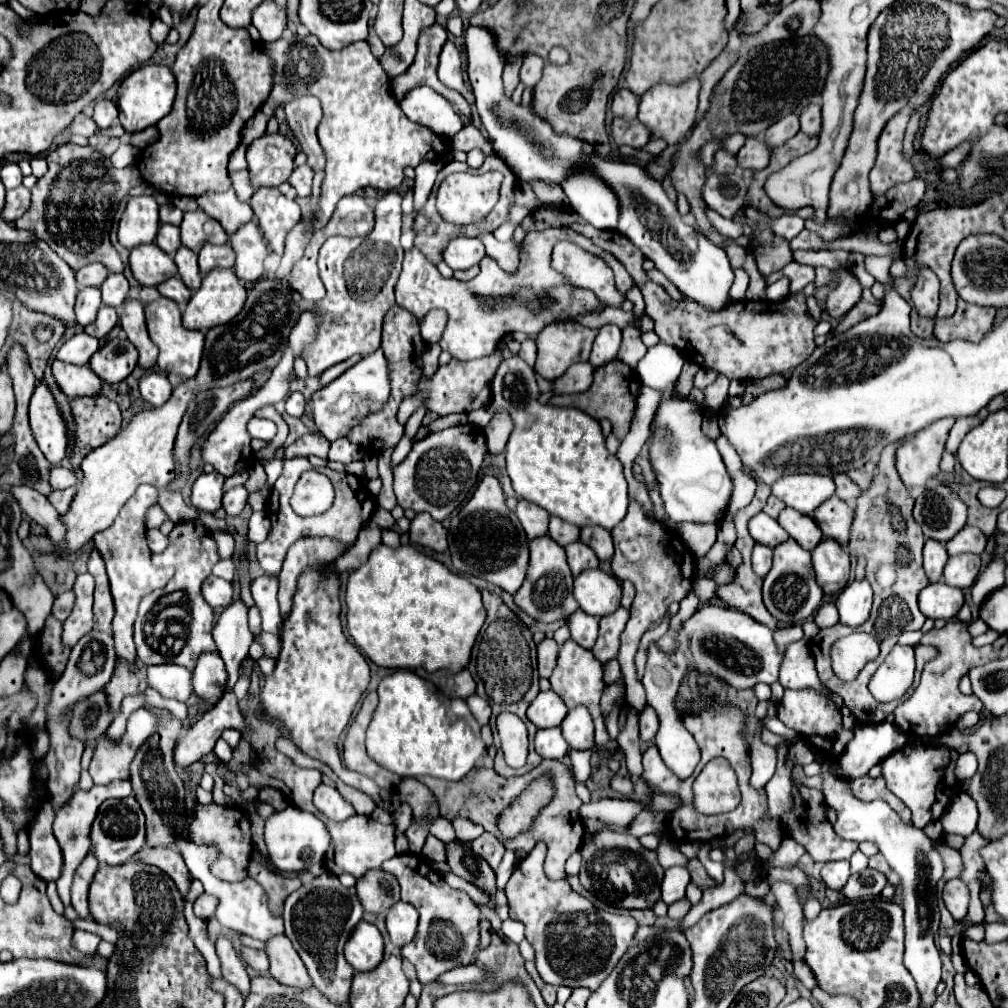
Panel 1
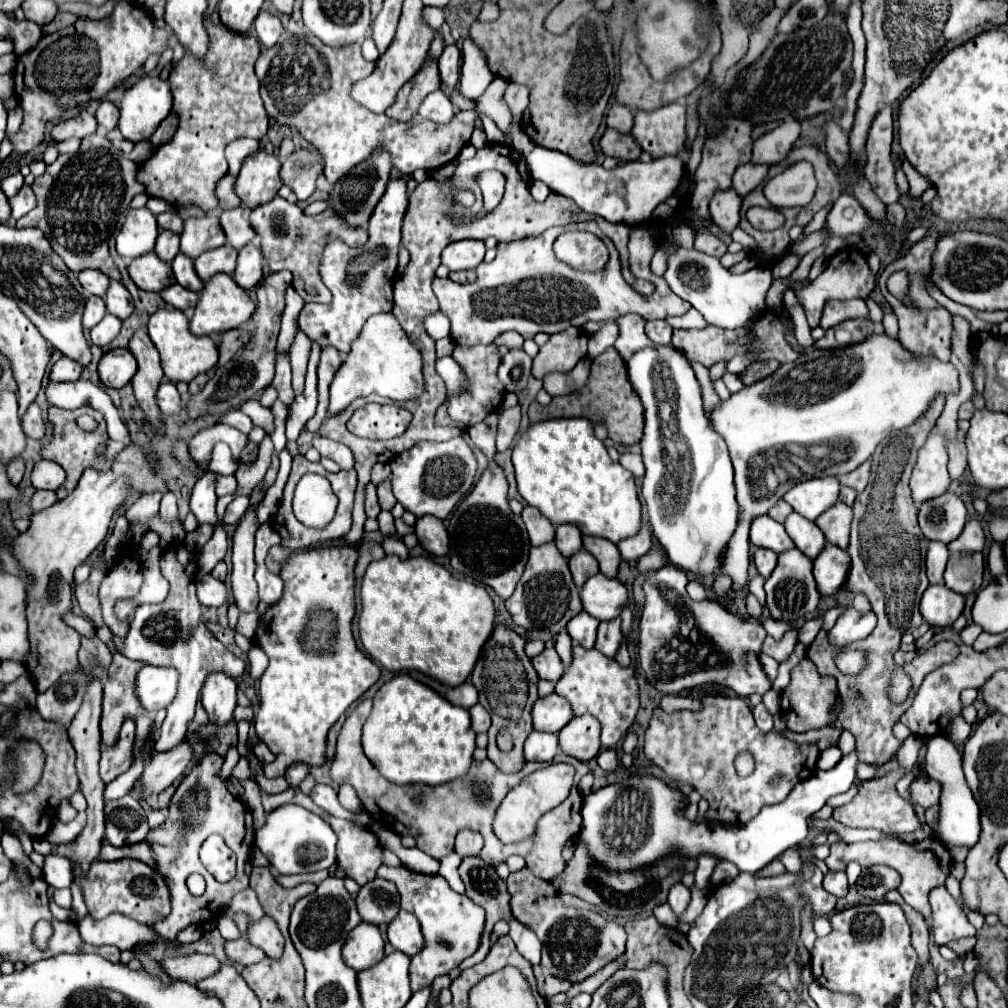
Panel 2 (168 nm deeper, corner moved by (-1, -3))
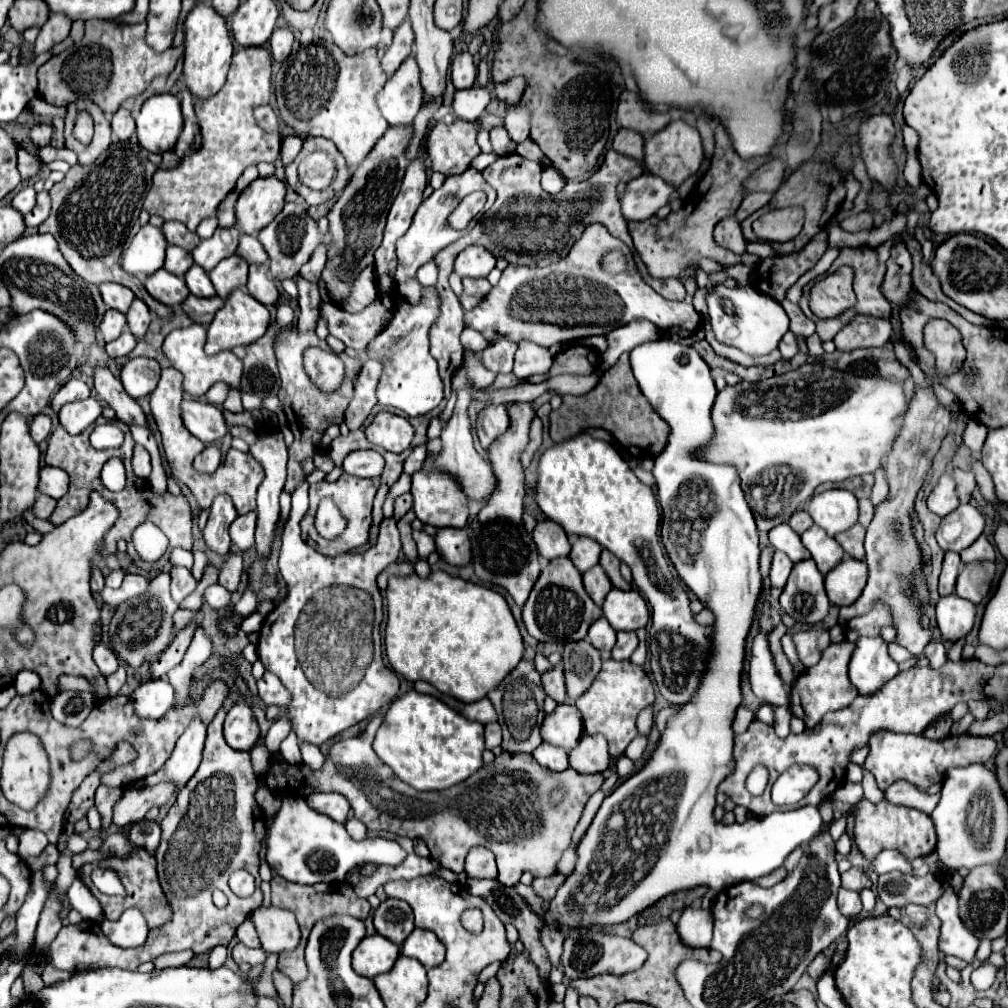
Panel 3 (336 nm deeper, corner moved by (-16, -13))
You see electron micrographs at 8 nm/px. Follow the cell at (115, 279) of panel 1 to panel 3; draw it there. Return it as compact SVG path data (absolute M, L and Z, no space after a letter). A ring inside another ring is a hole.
M134 298L130 310L126 312L126 318L128 318L130 332L136 338L142 338L146 334L146 330L148 330L148 324L150 324L150 310L148 310L148 306L140 298Z

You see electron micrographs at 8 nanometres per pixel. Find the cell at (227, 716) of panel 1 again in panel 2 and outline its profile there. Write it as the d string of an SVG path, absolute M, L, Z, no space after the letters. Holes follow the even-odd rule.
M181 742L181 746L177 746L169 752L153 754L153 758L145 766L145 772L141 774L141 778L133 784L135 796L151 798L153 794L157 796L159 792L163 792L179 776L185 774L187 766L191 764L191 758L193 758L193 750L187 742Z

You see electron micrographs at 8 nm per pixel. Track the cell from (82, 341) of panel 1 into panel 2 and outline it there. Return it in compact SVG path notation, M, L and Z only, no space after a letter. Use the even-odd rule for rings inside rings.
M63 356L53 364L49 380L51 382L75 382L81 376L81 370L83 368L79 364L73 364L73 360Z

